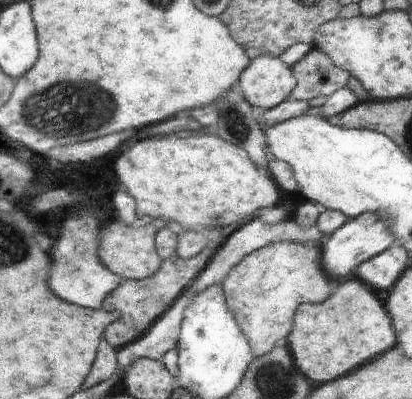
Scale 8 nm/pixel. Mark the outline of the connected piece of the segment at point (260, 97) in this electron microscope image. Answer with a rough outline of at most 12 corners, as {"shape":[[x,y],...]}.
{"shape":[[279,56],[250,59],[239,82],[252,106],[289,99],[296,76]]}

